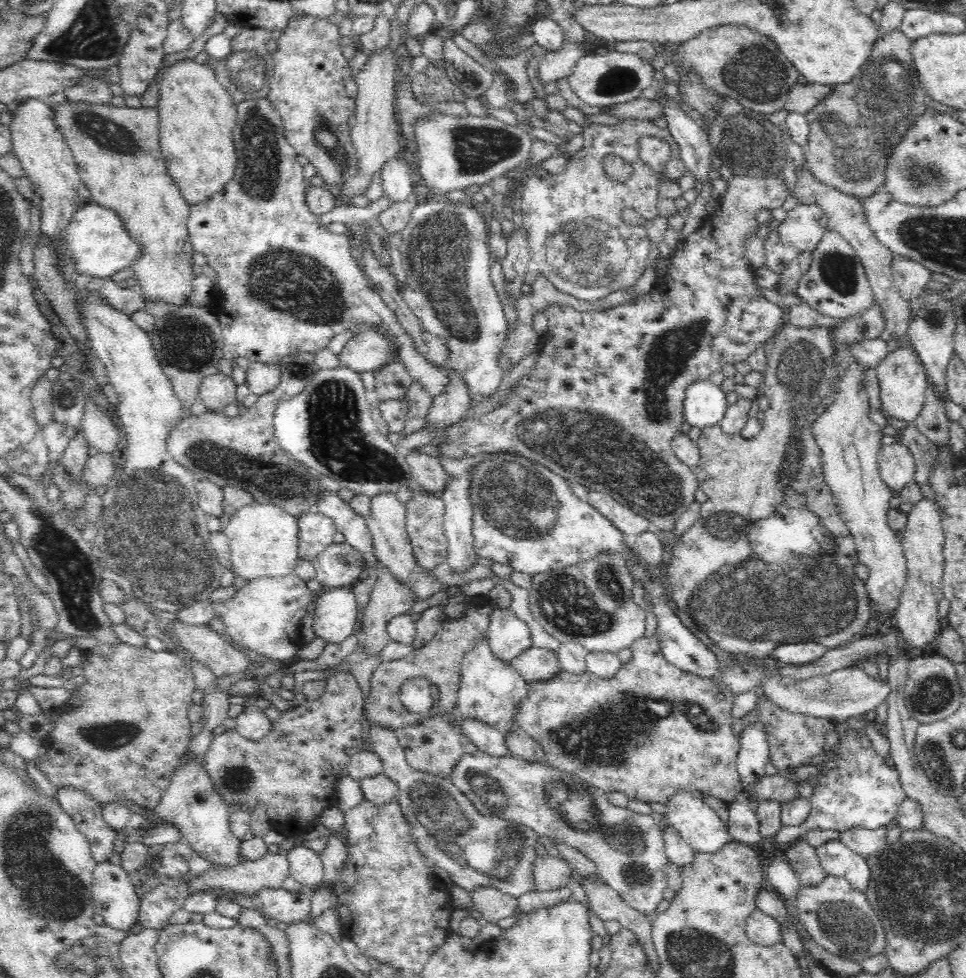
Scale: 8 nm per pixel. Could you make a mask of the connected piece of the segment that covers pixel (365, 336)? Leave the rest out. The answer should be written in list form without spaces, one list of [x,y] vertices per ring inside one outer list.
[[[375,328],[360,329],[342,348],[339,361],[344,367],[356,372],[377,371],[388,360],[388,353],[394,345],[388,336]]]

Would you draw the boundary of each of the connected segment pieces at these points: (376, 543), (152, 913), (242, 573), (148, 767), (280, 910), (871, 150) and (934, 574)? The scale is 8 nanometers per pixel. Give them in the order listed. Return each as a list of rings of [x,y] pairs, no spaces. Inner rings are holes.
[[[384,492],[372,497],[372,514],[366,518],[367,527],[372,535],[372,547],[377,562],[387,568],[400,584],[407,584],[416,601],[428,600],[436,594],[440,594],[443,582],[440,582],[432,571],[420,566],[412,547],[409,533],[407,532],[407,512],[395,494]]]
[[[179,882],[168,887],[162,884],[153,886],[153,890],[144,893],[141,899],[139,928],[160,930],[169,924],[169,918],[176,910],[184,907],[190,895],[185,884]]]
[[[253,502],[244,506],[230,518],[223,531],[229,539],[230,566],[234,577],[247,583],[256,578],[284,578],[293,574],[300,558],[297,517],[290,516],[277,504]]]
[[[98,642],[93,648],[82,649],[84,662],[81,664],[83,669],[82,675],[86,680],[79,688],[74,689],[70,694],[70,698],[61,706],[50,711],[53,714],[51,731],[44,732],[41,735],[44,743],[45,753],[39,757],[33,758],[31,761],[35,767],[46,777],[46,780],[60,791],[62,788],[73,788],[85,792],[99,806],[106,806],[110,802],[127,805],[139,804],[141,807],[148,807],[156,810],[160,804],[166,790],[170,790],[172,782],[174,782],[174,774],[176,770],[182,766],[182,758],[185,756],[185,748],[189,743],[191,722],[187,717],[190,707],[193,705],[192,694],[197,690],[195,675],[192,667],[186,664],[180,656],[168,652],[166,649],[160,651],[152,651],[144,647],[129,645],[126,643],[102,643]]]
[[[263,889],[253,894],[252,900],[258,898],[262,903],[259,911],[266,917],[275,919],[286,925],[311,919],[310,898],[304,892],[286,892],[280,889]]]
[[[900,27],[880,33],[870,58],[858,74],[850,82],[832,85],[832,90],[805,114],[810,125],[810,136],[804,149],[805,160],[807,169],[818,182],[858,200],[868,200],[882,189],[890,154],[902,144],[908,130],[928,109],[925,102],[928,96],[920,86],[911,56],[912,43]]]
[[[926,495],[913,504],[907,514],[907,525],[902,531],[902,553],[906,561],[907,577],[901,592],[901,601],[894,612],[893,622],[906,637],[912,653],[924,653],[926,643],[937,640],[940,634],[936,606],[942,600],[941,587],[944,572],[943,550],[945,535],[937,505]]]

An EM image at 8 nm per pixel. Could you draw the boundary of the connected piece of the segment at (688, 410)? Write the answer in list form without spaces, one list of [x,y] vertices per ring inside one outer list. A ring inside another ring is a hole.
[[[696,381],[688,385],[683,403],[684,418],[690,427],[704,429],[720,423],[728,408],[726,394],[712,381]]]

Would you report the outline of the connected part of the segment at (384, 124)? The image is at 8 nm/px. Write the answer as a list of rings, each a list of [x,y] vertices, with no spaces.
[[[384,48],[372,59],[368,60],[356,77],[357,102],[355,108],[356,125],[350,129],[350,140],[357,156],[357,169],[340,184],[340,196],[336,198],[336,207],[351,206],[356,196],[365,196],[374,176],[381,172],[388,160],[392,160],[401,153],[402,140],[399,125],[394,120],[396,106],[394,101],[394,85],[396,68],[400,62],[395,60],[391,50]]]

